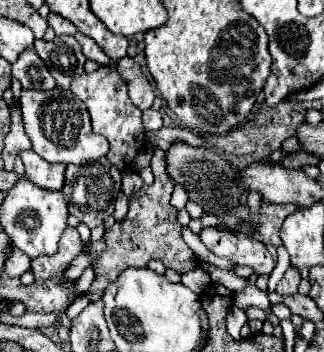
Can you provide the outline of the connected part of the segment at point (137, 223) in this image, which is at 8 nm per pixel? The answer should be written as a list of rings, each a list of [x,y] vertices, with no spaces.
[[[153,148],[151,170],[155,174],[155,182],[151,186],[143,186],[139,192],[135,192],[135,196],[129,198],[129,212],[127,212],[127,216],[105,232],[107,248],[99,256],[99,262],[95,266],[93,286],[85,294],[91,302],[97,302],[103,296],[105,288],[111,282],[115,282],[117,276],[123,270],[127,270],[127,268],[145,268],[151,258],[161,260],[167,268],[173,268],[179,274],[185,274],[185,272],[197,268],[197,264],[199,264],[199,262],[195,262],[193,250],[183,242],[181,224],[177,220],[177,210],[169,204],[171,192],[173,192],[173,180],[165,172],[165,150]]]

